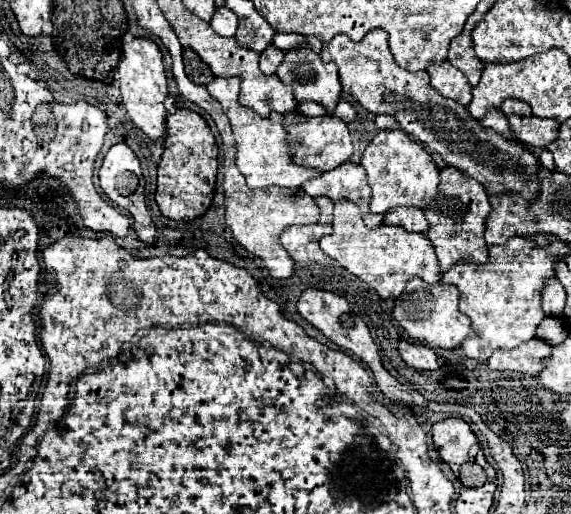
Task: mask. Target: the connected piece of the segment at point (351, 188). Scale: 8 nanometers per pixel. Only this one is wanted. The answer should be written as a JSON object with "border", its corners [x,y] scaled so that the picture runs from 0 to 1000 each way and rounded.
{"border":[[[604,313],[597,325],[566,337],[555,348],[545,348],[541,356],[531,360],[531,372],[541,375],[545,383],[559,383],[559,379],[573,379],[580,391],[590,387],[611,387],[622,399],[629,399],[636,430],[643,438],[667,438],[671,418],[657,418],[646,411],[646,360],[639,352],[639,329],[625,317]]]}

